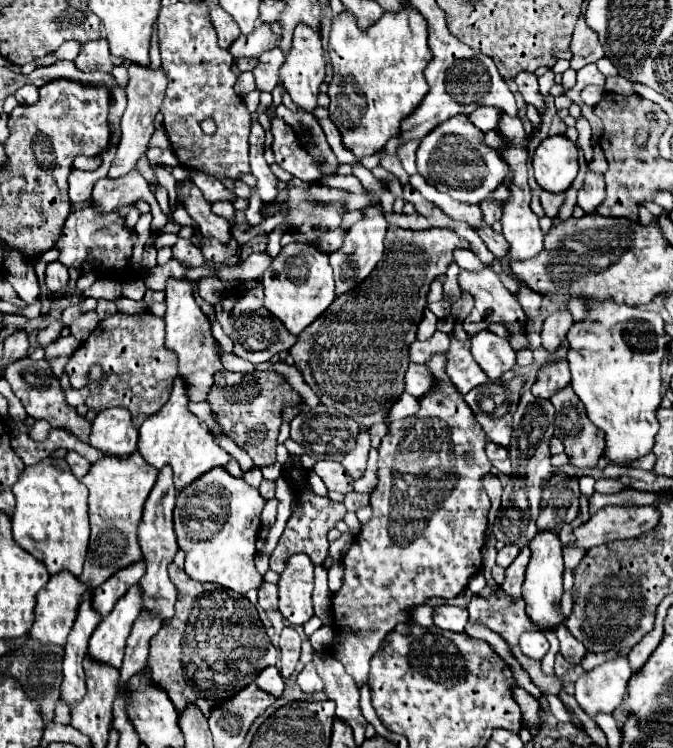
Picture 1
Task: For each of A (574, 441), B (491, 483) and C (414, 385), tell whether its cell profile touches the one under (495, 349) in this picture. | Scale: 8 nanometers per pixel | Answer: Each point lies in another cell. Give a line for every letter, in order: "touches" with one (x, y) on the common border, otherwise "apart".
A: apart
B: apart
C: apart

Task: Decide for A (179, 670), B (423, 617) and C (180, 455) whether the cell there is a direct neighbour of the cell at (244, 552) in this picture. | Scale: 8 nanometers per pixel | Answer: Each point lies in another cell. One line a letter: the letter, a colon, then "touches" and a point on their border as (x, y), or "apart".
A: touches (212, 582)
B: apart
C: touches (199, 475)

